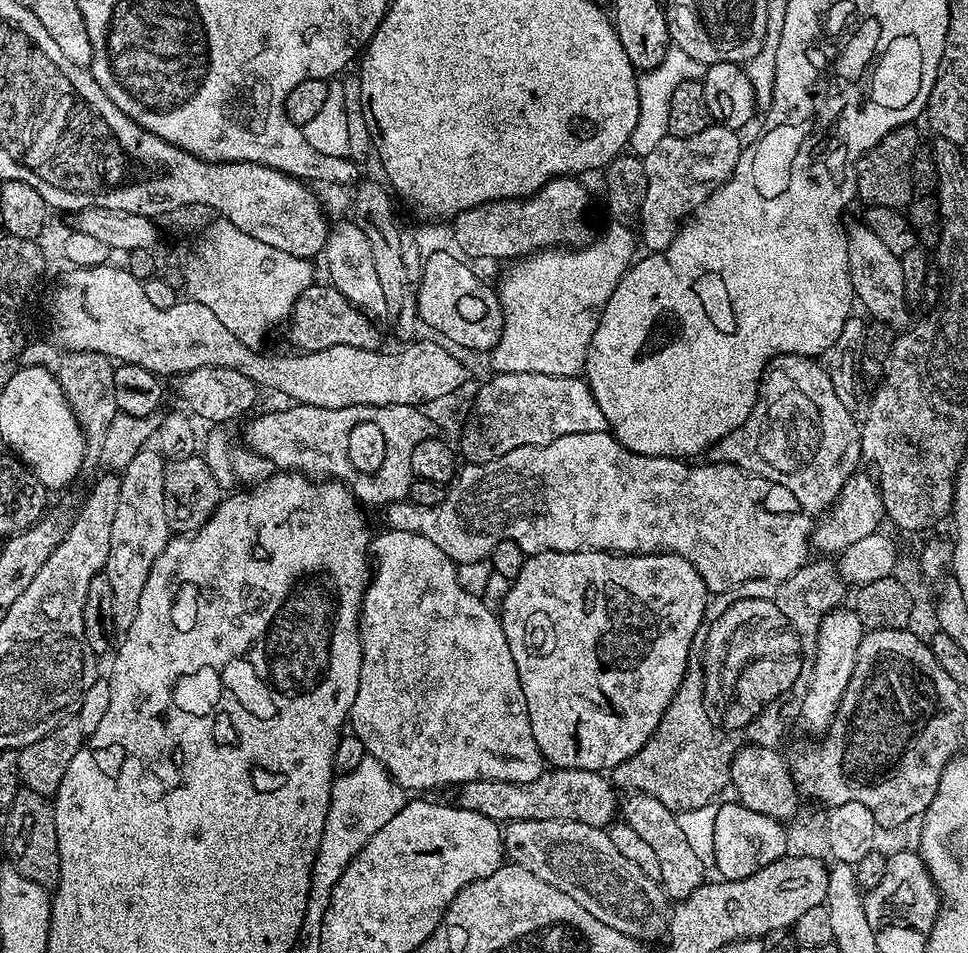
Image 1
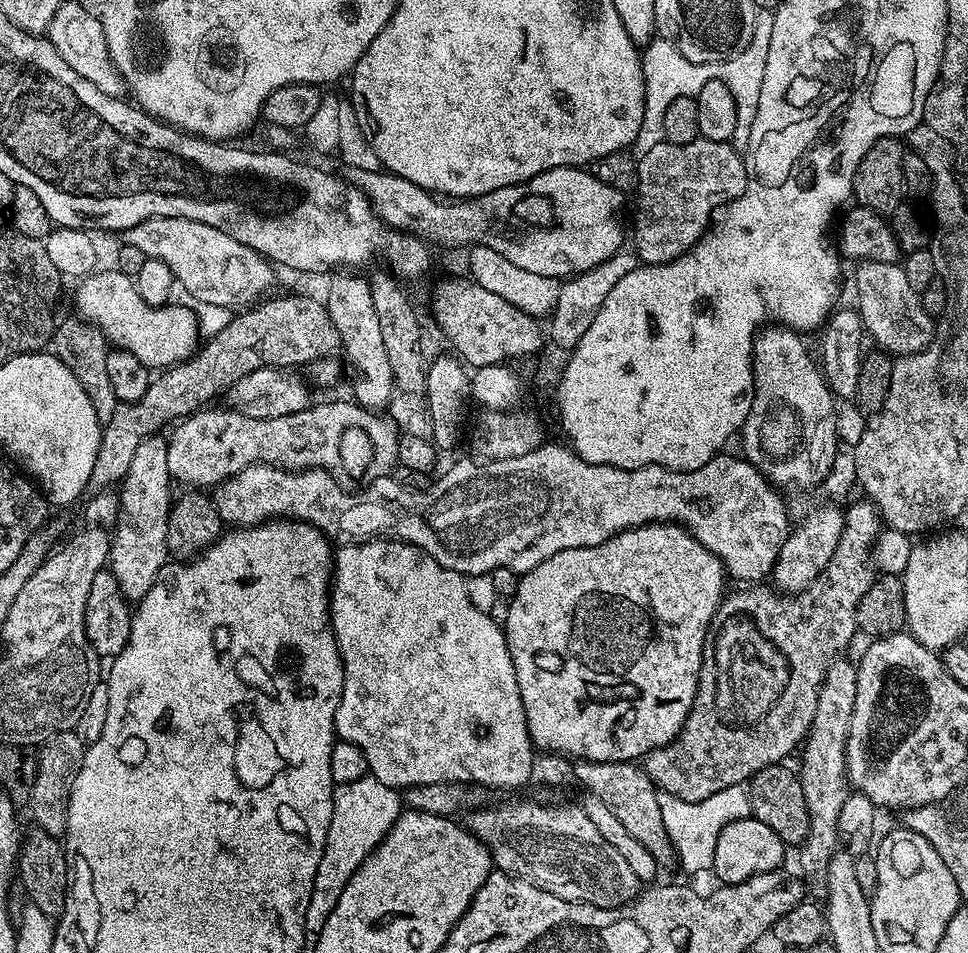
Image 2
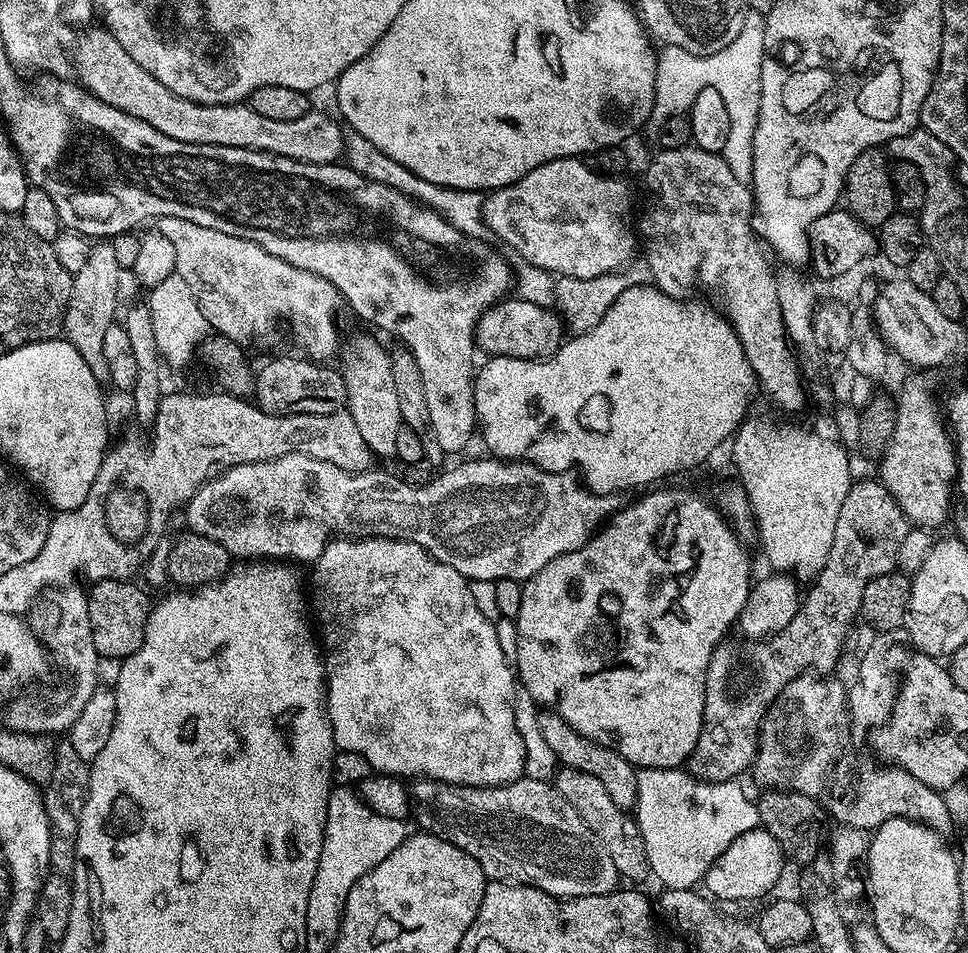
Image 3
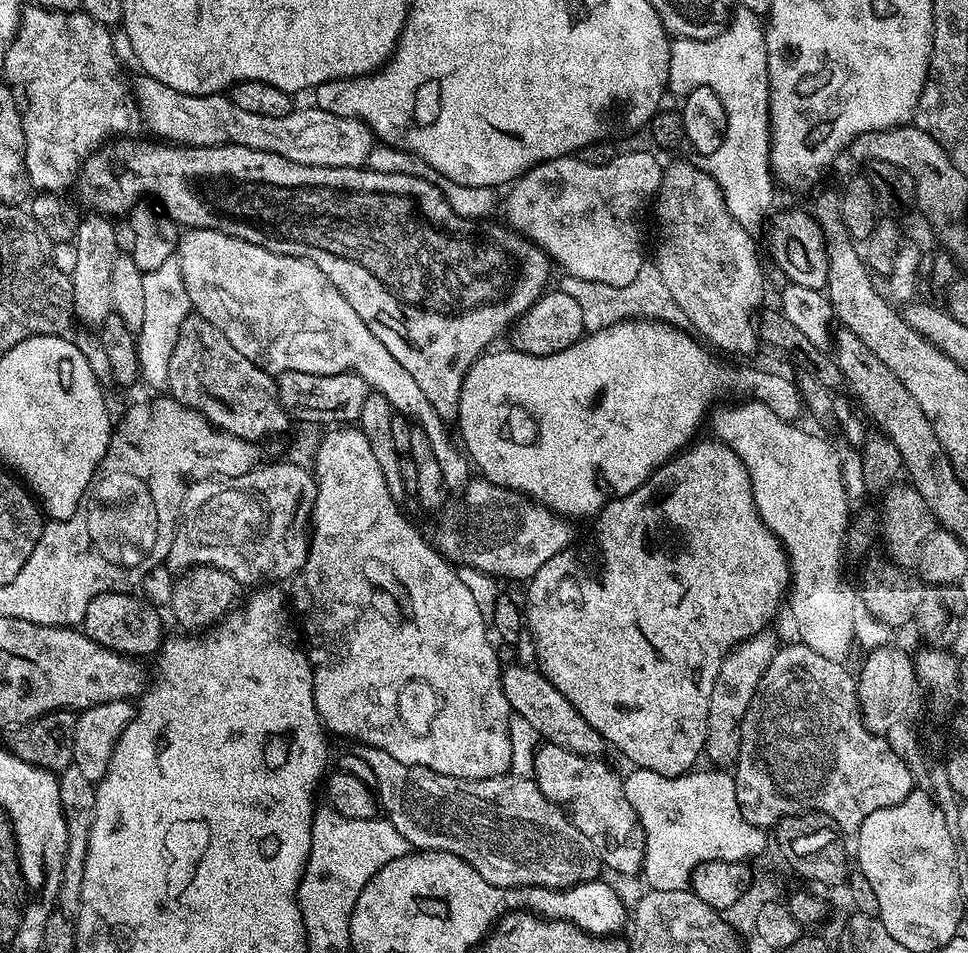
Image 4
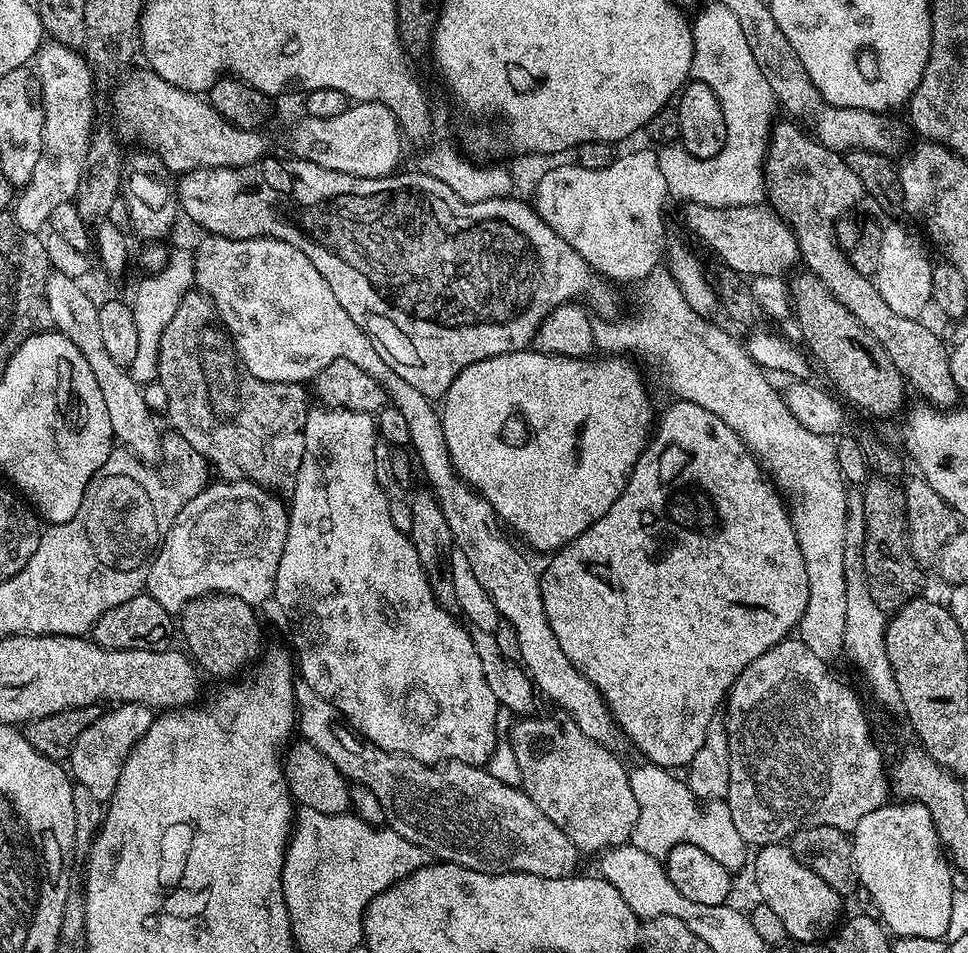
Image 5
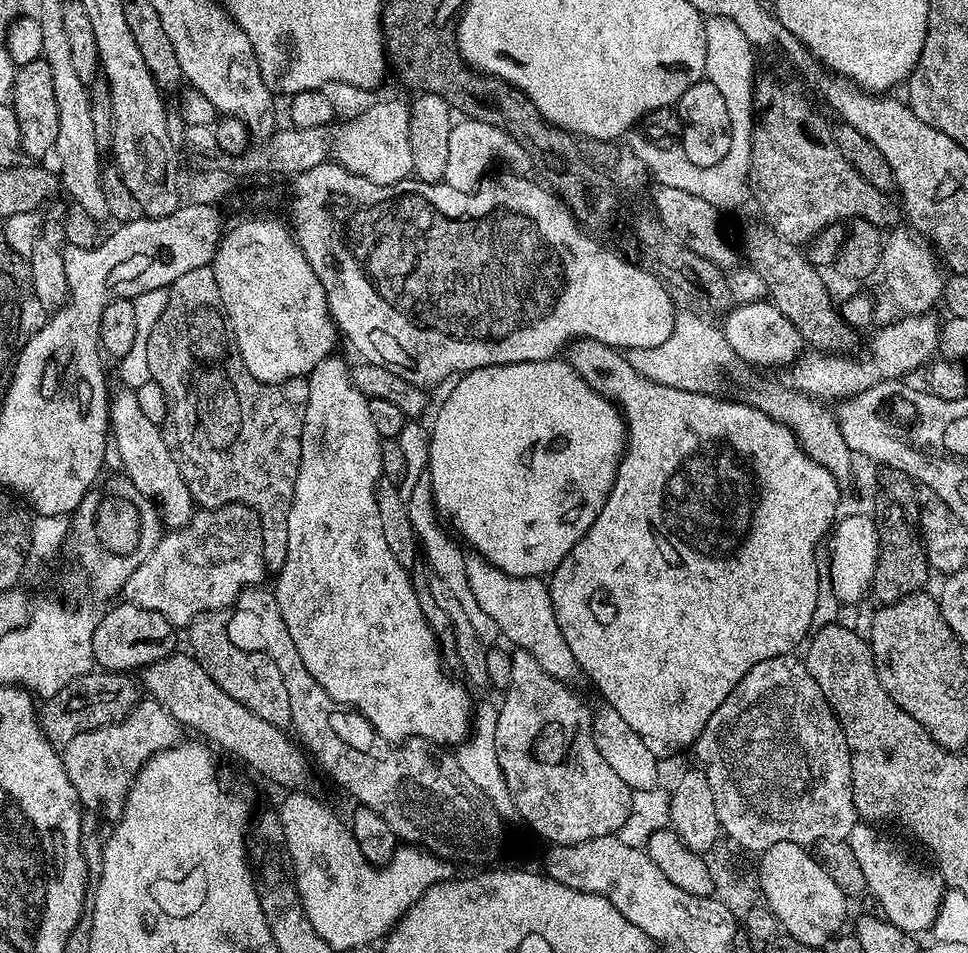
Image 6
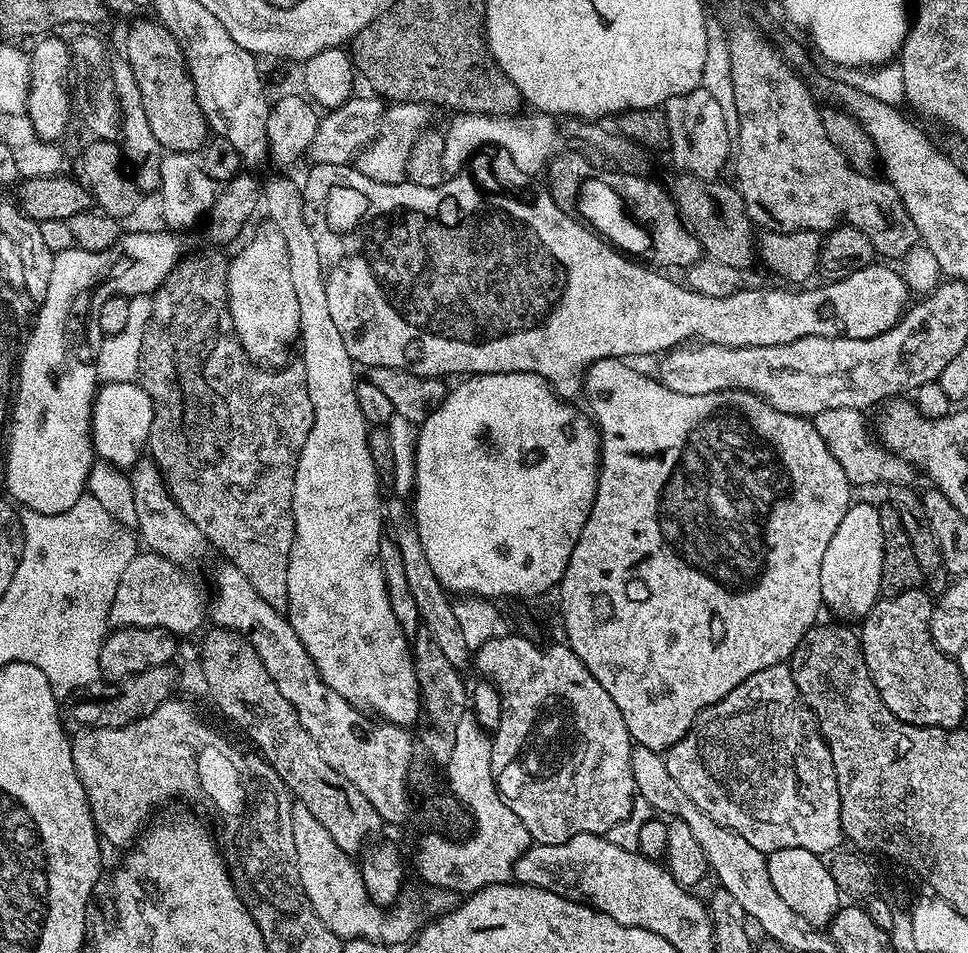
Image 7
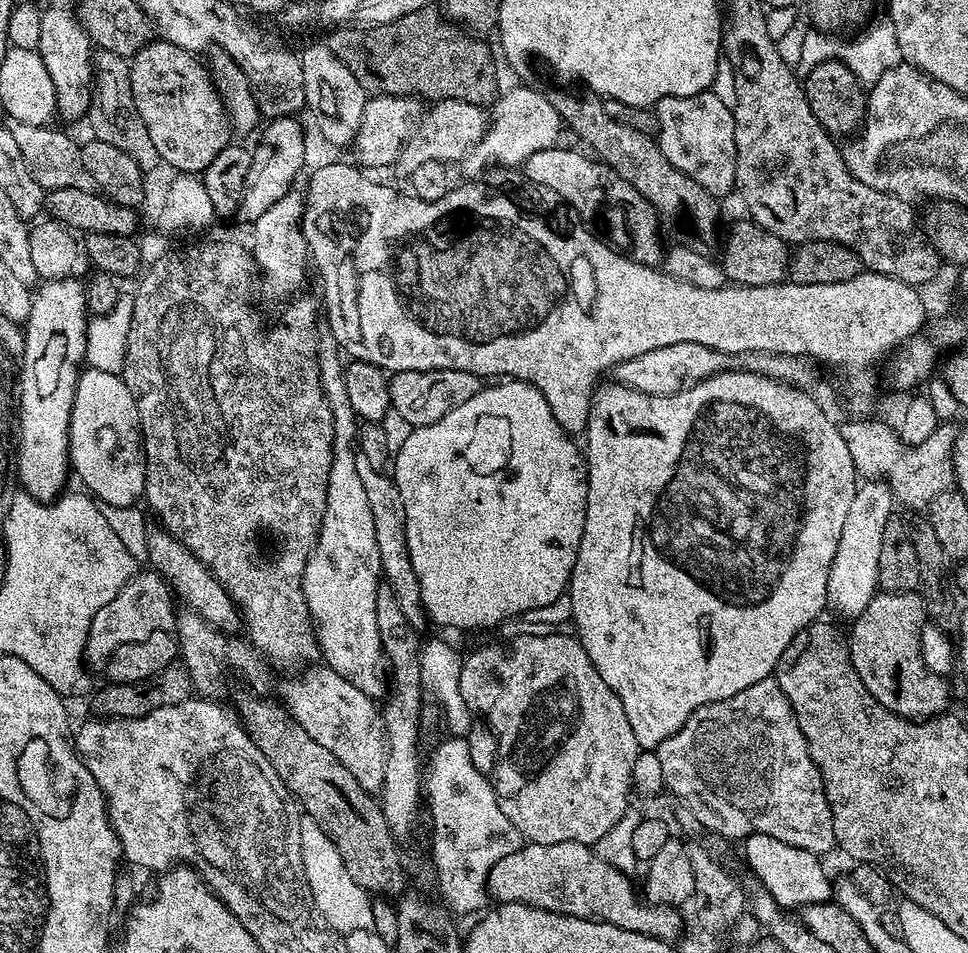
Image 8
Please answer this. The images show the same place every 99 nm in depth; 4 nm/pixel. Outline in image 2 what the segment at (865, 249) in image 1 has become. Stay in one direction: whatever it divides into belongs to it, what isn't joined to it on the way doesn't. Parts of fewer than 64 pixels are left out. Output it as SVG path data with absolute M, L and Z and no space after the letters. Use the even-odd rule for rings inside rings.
M861 260L856 268L856 301L855 307L864 324L865 333L876 339L875 347L893 357L908 356L922 350L932 340L934 331L933 313L924 309L921 293L910 286L900 264Z

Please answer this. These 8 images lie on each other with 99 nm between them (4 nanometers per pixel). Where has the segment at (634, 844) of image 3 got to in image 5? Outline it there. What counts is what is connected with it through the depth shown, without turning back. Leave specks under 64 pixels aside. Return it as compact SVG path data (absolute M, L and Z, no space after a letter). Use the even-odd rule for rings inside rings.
M564 714L536 715L517 719L510 733L513 754L521 770L519 787L524 789L530 802L534 802L534 806L538 806L538 810L542 810L542 814L546 814L546 818L550 818L550 822L554 822L554 826L558 826L558 830L562 830L562 834L574 842L581 853L599 854L606 848L629 843L638 822L638 802L634 798L634 790L630 790L629 769L624 768L620 756L582 734L575 722Z

